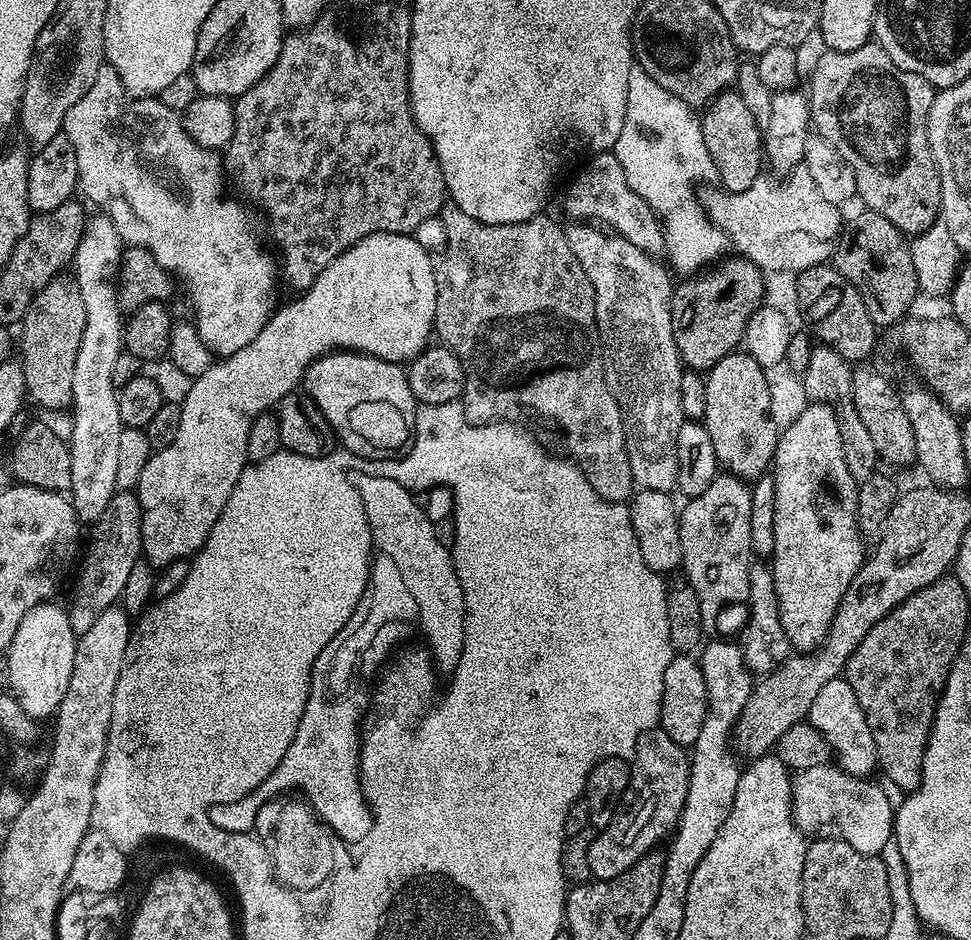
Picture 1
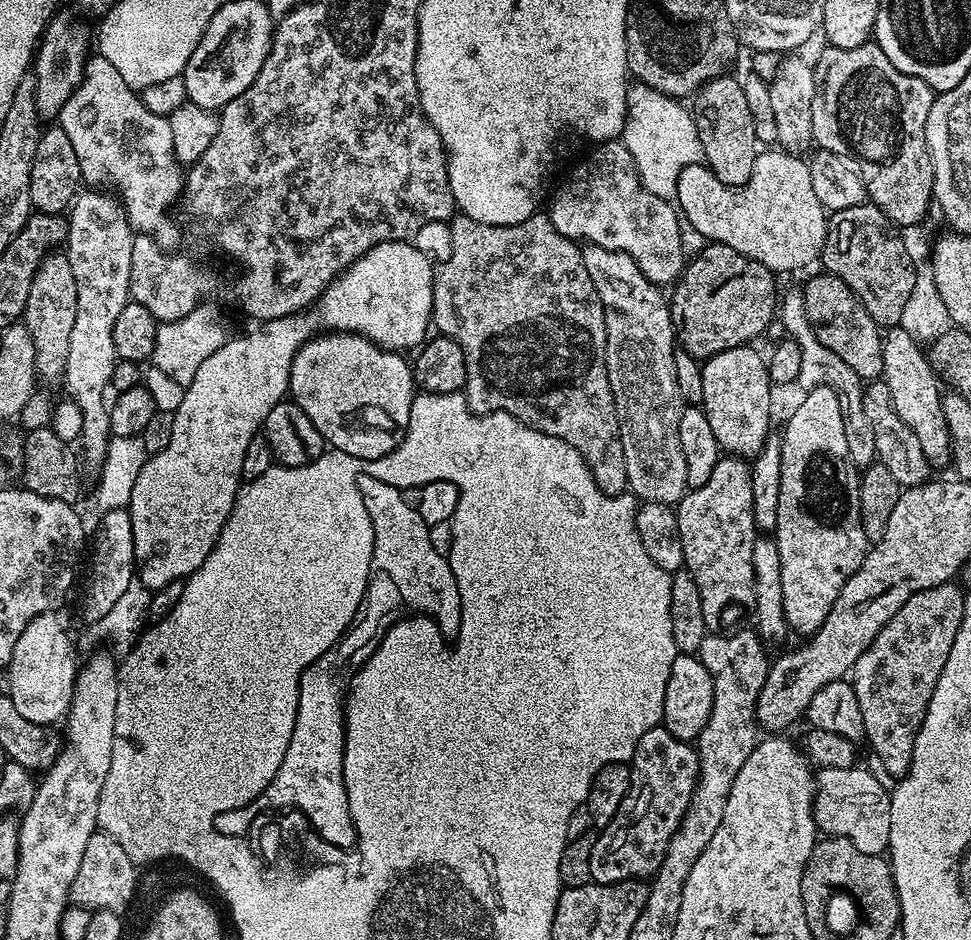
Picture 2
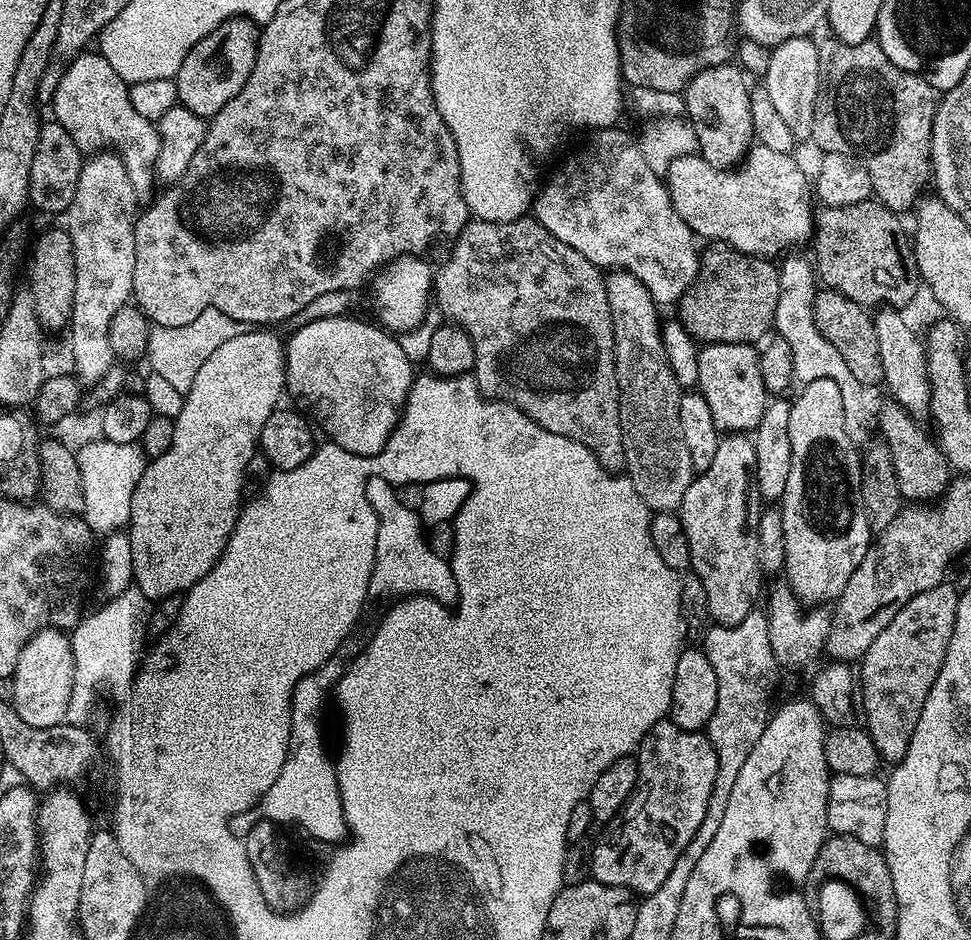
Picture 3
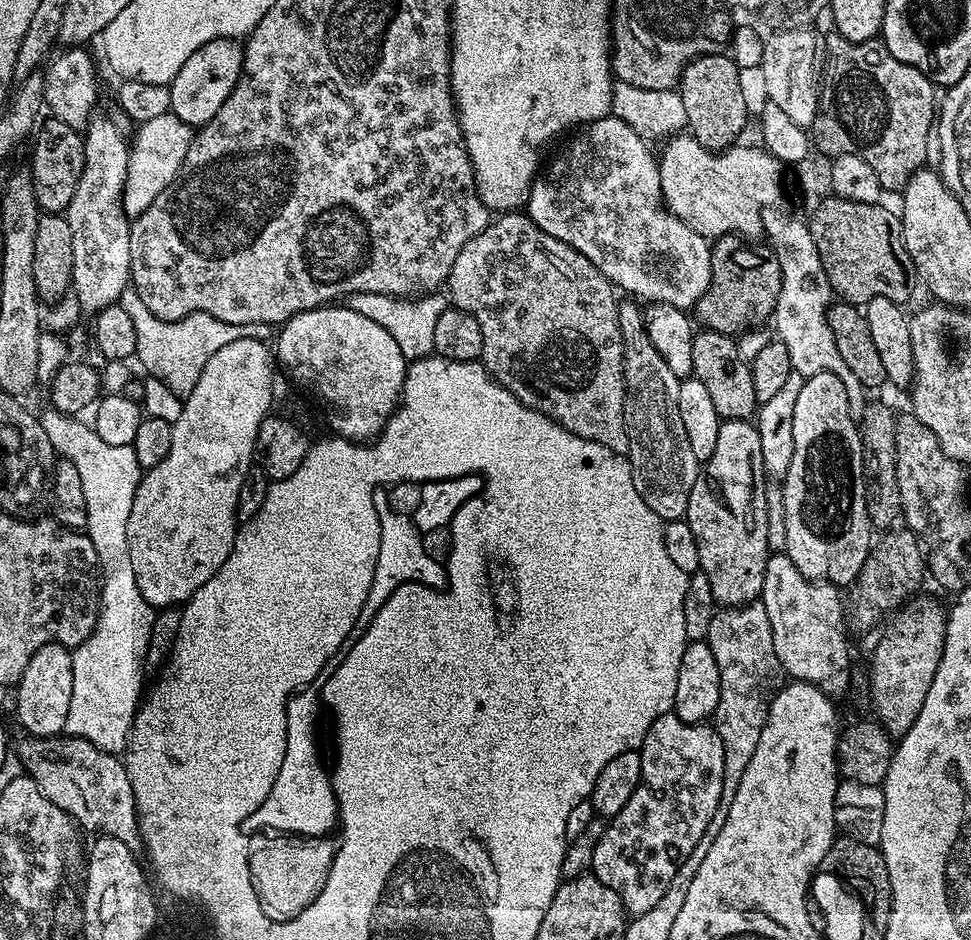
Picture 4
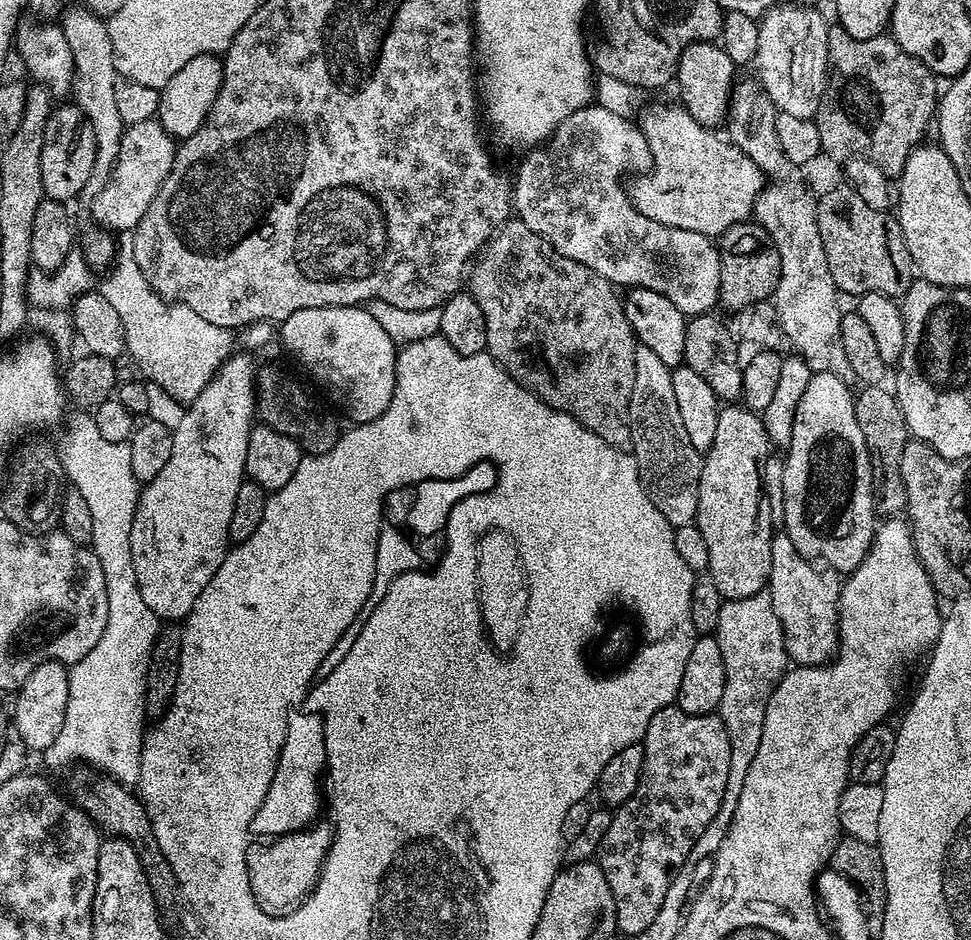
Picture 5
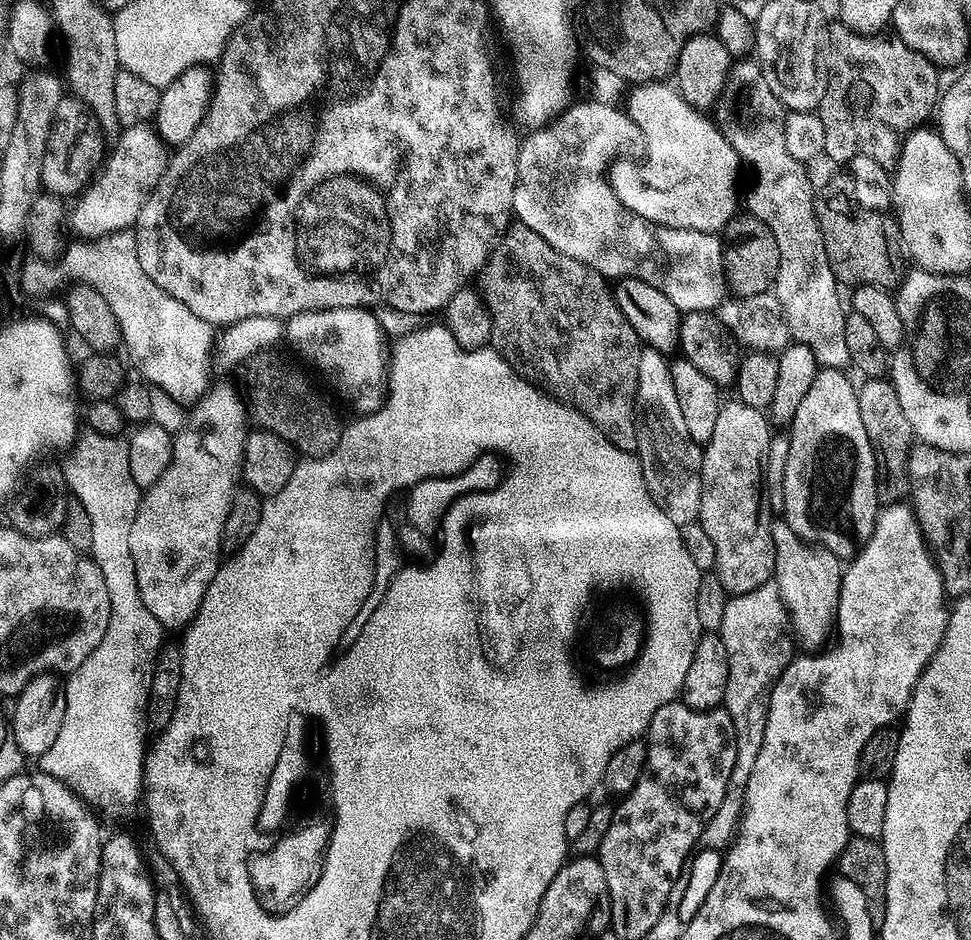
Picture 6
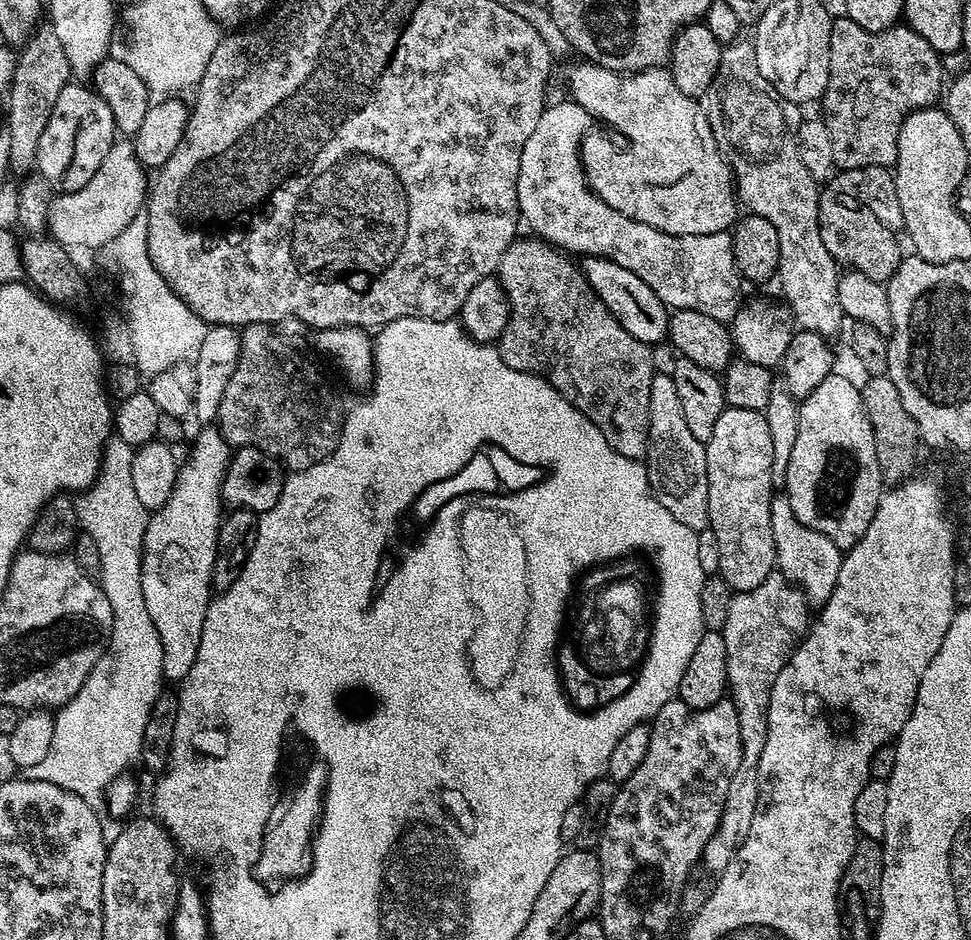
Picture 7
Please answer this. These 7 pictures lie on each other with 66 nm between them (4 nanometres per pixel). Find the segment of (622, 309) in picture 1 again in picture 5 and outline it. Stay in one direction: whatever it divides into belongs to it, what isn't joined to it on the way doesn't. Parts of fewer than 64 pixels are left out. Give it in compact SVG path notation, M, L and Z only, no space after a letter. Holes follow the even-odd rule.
M643 346L636 349L634 390L628 403L628 429L632 431L630 451L636 459L640 481L650 502L654 502L662 518L666 518L673 529L693 523L698 510L702 453L694 450L690 438L686 438L686 426L682 426L678 402L674 399L672 369L666 367L654 350Z

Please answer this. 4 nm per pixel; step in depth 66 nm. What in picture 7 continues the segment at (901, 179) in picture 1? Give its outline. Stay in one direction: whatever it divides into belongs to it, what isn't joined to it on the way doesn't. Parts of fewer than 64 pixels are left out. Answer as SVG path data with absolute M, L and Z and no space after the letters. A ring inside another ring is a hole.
M840 14L833 19L830 30L830 78L822 97L822 119L830 130L830 142L834 146L834 165L837 169L884 167L891 169L898 158L898 134L902 122L920 108L930 108L941 99L946 88L946 71L941 53L901 22L894 28L881 32L862 30L858 22Z

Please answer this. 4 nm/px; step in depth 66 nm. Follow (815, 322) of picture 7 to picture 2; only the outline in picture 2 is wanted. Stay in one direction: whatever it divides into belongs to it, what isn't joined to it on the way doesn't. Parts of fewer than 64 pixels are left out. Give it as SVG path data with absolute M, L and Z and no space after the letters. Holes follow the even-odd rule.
M799 287L792 288L785 296L783 293L779 297L778 320L783 325L783 331L795 339L801 347L802 366L795 383L804 390L820 386L832 388L834 394L838 394L838 402L842 406L842 418L846 426L846 447L850 450L850 462L854 462L857 470L869 468L870 465L877 463L873 427L870 426L870 421L863 410L864 388L860 376L854 374L854 370L850 370L850 366L846 366L846 362L842 362L842 358L834 354L834 350L826 350L826 346L822 346L822 342L814 338L814 330L806 318L804 294Z

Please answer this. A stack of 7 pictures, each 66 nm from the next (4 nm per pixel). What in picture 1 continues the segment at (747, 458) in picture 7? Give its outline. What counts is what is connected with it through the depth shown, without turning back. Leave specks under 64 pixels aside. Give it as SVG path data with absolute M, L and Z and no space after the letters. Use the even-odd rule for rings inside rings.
M720 474L678 512L683 575L698 594L705 629L717 628L724 638L735 637L735 632L737 635L748 621L750 570L754 563L750 542L751 497L751 487L745 481Z

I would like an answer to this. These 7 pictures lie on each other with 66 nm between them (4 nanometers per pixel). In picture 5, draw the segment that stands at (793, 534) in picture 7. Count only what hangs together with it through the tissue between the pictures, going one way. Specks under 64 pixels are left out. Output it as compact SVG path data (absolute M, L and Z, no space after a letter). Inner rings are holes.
M787 534L773 535L770 546L770 578L767 593L774 606L774 614L778 614L778 622L784 631L784 645L788 651L788 659L793 665L826 664L835 657L840 646L840 590L841 573L828 567L823 562L804 556L790 542Z

